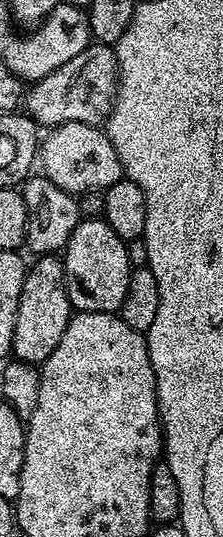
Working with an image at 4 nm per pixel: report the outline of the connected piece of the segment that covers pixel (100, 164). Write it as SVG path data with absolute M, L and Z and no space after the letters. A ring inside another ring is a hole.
M67 122L53 126L43 135L42 145L38 150L38 166L43 177L48 178L58 188L74 195L85 194L91 190L107 190L124 177L124 165L114 152L114 144L99 125Z

